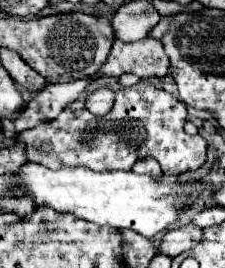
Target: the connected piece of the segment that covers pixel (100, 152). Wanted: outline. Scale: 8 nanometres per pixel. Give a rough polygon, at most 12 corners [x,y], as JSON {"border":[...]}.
{"border":[[158,87],[120,89],[98,117],[86,101],[22,131],[26,159],[48,169],[164,175],[206,163],[186,105]]}

